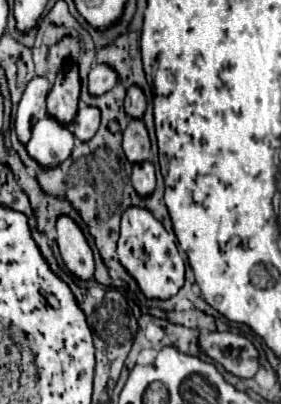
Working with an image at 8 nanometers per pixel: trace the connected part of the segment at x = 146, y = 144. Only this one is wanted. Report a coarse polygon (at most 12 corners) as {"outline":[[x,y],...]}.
{"outline":[[129,120],[123,152],[131,164],[149,160],[151,142],[143,120]]}

